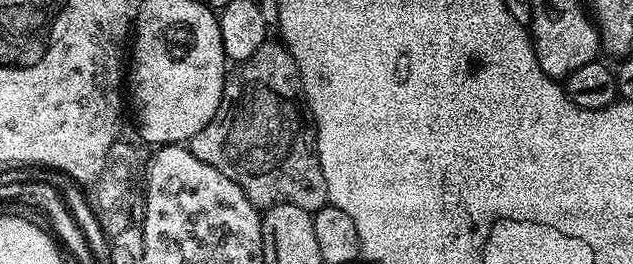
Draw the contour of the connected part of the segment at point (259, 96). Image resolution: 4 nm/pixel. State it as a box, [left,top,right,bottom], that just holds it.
[189,42,328,214]

